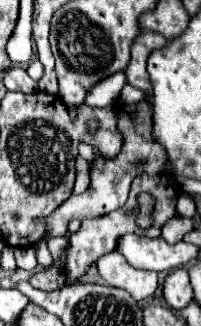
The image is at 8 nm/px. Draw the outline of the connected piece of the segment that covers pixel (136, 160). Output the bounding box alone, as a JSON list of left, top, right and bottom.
[33,100,167,266]

